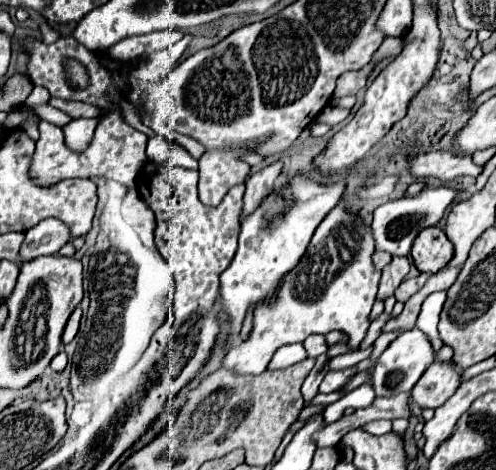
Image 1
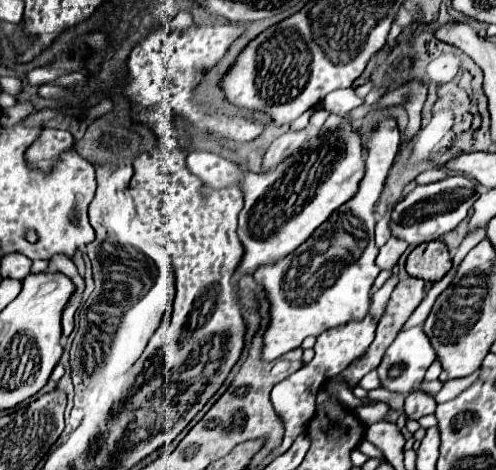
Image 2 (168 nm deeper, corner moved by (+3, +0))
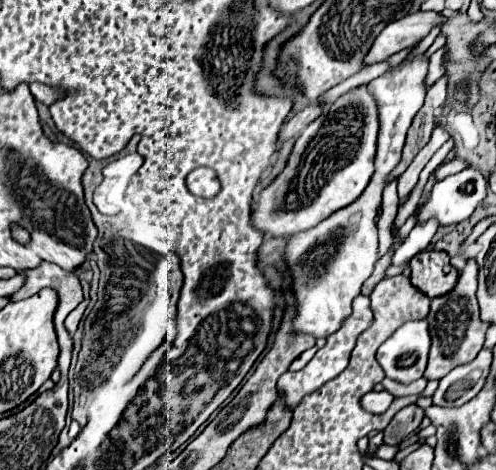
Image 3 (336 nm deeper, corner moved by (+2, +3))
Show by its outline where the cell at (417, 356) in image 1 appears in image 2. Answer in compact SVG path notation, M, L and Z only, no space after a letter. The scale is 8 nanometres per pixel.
M420 325L400 331L378 365L382 387L408 395L422 383L434 357L436 353Z

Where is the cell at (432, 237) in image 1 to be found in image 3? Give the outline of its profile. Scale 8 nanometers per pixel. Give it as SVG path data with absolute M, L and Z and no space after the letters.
M425 250L417 254L415 258L411 258L409 266L413 286L429 298L449 294L459 278L459 272L455 270L445 274L445 266L449 266L449 256L437 250Z

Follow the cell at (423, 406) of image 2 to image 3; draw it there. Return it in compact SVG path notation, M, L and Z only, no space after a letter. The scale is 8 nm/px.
M411 404L411 406L399 410L393 416L391 424L383 430L383 442L389 446L399 446L409 434L413 434L419 428L423 416L425 416L425 412L417 404Z

